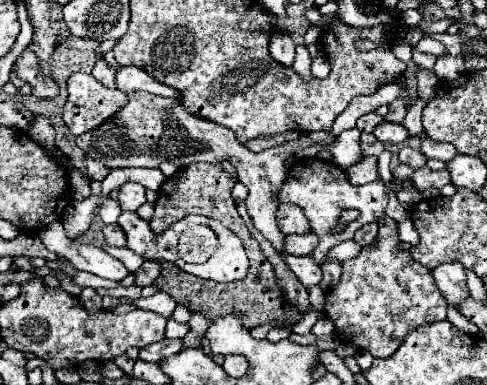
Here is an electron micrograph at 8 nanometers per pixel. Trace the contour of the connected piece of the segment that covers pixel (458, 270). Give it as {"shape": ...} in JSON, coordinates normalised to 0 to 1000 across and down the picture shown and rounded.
{"shape":[[[938,681],[901,686],[897,696],[889,696],[889,722],[922,795],[938,800],[938,790],[947,790],[947,779],[955,779],[955,769],[963,769],[959,717],[955,717],[955,696],[947,686],[938,686]]]}

